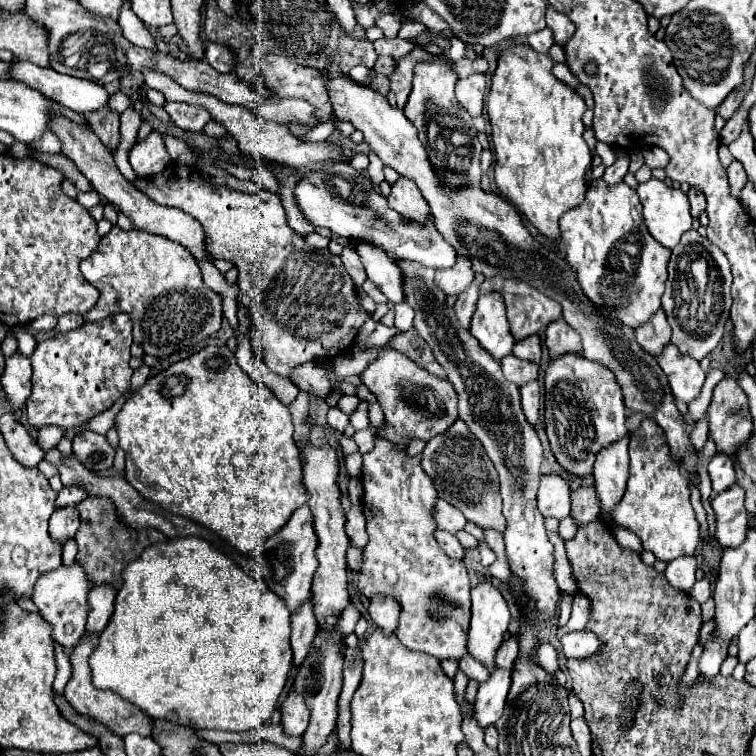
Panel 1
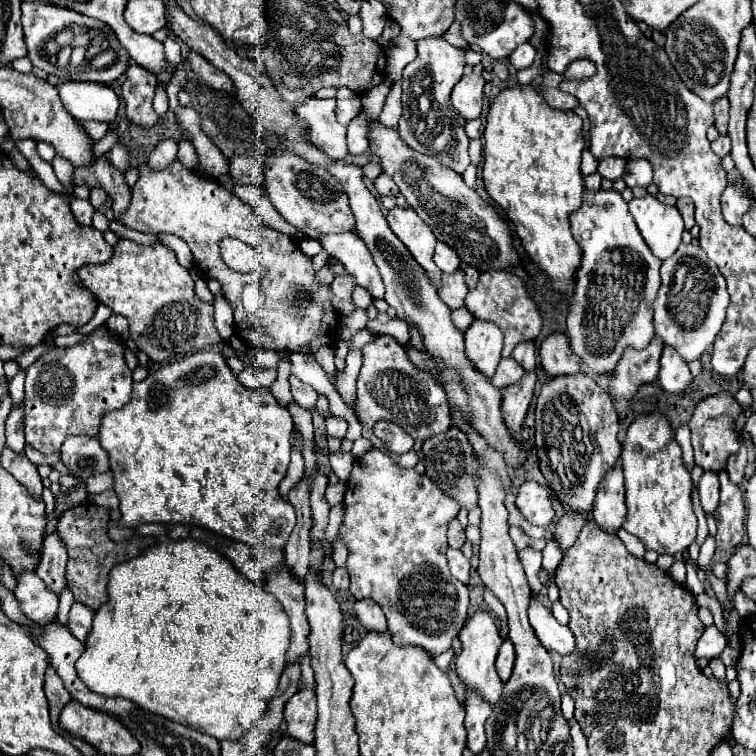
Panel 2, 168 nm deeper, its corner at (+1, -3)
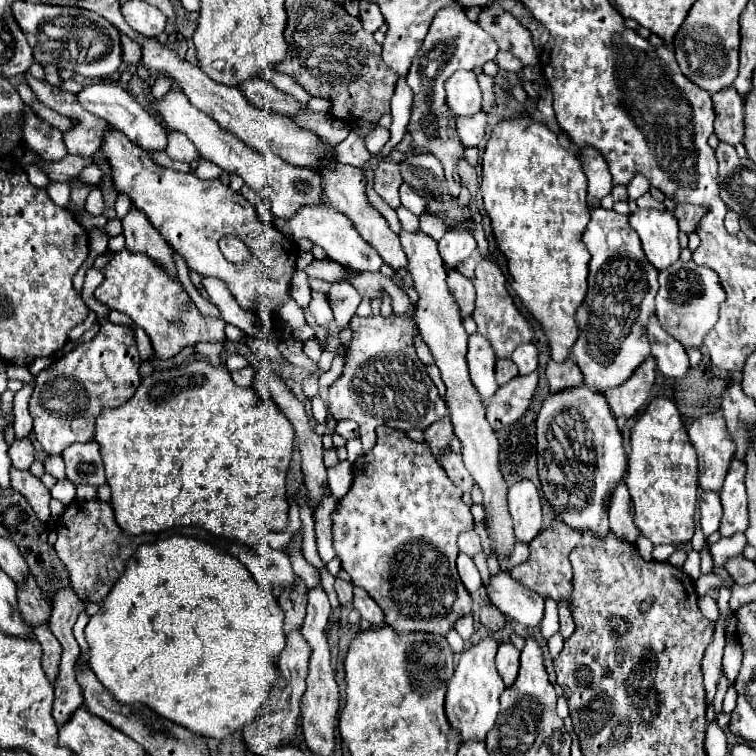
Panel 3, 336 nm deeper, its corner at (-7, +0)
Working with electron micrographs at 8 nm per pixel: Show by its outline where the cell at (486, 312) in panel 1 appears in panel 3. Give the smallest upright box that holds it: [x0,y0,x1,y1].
[467,333,499,403]

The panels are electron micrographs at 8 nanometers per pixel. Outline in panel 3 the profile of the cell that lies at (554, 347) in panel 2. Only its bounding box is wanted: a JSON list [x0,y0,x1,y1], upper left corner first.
[545,359,583,393]

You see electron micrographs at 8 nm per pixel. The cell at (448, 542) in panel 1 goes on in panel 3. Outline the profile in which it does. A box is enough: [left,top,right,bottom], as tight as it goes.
[457,553,483,595]

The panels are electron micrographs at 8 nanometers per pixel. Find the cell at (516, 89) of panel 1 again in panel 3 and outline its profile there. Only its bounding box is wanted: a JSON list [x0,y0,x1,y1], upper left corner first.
[479,117,589,361]

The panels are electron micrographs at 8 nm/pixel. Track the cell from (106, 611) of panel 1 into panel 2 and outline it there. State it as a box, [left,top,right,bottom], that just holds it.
[67,602,95,642]

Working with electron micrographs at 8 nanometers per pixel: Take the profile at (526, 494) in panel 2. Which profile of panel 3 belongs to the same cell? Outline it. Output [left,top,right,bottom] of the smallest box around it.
[507,481,541,543]

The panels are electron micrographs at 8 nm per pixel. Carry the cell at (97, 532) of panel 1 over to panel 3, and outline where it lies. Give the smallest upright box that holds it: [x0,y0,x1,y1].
[55,499,135,603]

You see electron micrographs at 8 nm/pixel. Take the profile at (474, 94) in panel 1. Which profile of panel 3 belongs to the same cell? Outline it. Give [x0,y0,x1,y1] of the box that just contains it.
[445,71,481,115]

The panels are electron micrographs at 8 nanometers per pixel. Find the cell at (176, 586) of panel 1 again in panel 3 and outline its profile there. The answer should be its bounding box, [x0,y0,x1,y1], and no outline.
[85,534,285,739]

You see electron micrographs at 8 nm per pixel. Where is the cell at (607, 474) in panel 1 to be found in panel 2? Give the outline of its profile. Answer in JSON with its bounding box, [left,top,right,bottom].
[591,466,627,534]

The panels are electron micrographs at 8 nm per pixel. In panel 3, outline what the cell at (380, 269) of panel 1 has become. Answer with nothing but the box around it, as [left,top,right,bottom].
[291,203,383,271]

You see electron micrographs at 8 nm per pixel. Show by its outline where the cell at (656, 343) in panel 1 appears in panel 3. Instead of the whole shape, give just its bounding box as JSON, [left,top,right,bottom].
[607,359,655,419]

